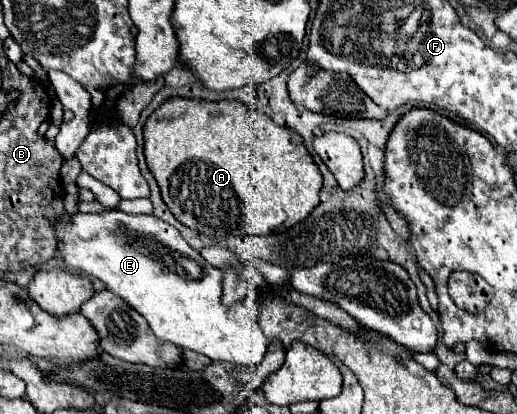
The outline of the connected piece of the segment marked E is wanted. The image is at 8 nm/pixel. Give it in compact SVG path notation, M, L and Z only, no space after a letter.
M118 209L94 215L78 213L72 217L72 223L68 223L66 215L60 217L56 225L56 237L60 239L58 251L66 265L86 275L98 277L112 293L122 297L148 321L150 329L158 339L170 341L182 349L198 351L210 357L212 361L228 361L234 365L258 365L264 359L268 339L264 337L262 327L258 323L262 293L256 289L256 299L254 291L250 291L250 295L246 295L240 303L230 307L224 305L222 271L206 263L200 257L200 253L194 251L170 223L154 217L153 214L132 215L122 213Z

